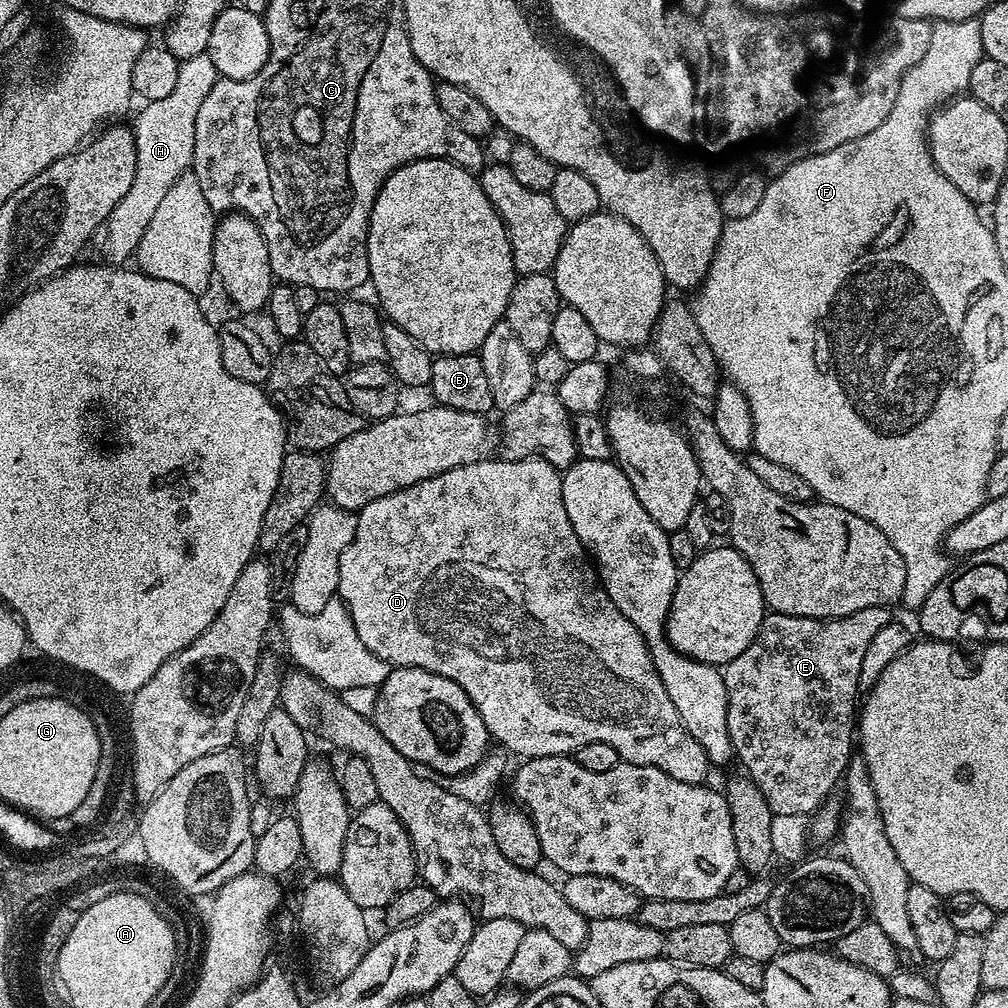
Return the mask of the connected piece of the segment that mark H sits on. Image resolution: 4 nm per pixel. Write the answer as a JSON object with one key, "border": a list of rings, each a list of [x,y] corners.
{"border":[[[207,53],[183,60],[171,94],[165,98],[147,101],[135,122],[132,122],[136,148],[135,178],[130,184],[130,190],[106,219],[102,234],[105,238],[101,259],[109,267],[121,267],[135,255],[137,244],[151,218],[154,218],[159,203],[177,178],[191,169],[195,119],[198,118],[199,107],[219,79]]]}

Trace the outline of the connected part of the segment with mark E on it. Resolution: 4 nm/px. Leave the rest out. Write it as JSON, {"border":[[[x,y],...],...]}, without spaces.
{"border":[[[870,606],[866,610],[858,610],[854,614],[842,618],[815,620],[814,618],[802,618],[801,616],[769,611],[764,617],[754,642],[750,642],[750,646],[746,646],[746,650],[742,650],[742,654],[738,654],[738,658],[723,665],[722,671],[726,682],[726,698],[728,699],[726,726],[730,730],[732,750],[738,764],[740,760],[741,766],[744,767],[741,769],[752,779],[754,786],[758,786],[758,790],[762,790],[762,798],[766,798],[772,815],[796,814],[811,817],[816,809],[835,793],[832,792],[835,788],[837,791],[843,774],[848,769],[848,761],[854,756],[854,729],[858,724],[858,696],[856,700],[856,692],[861,691],[862,657],[866,655],[866,650],[870,646],[870,641],[874,639],[874,634],[878,634],[878,630],[882,630],[882,626],[893,623],[894,616],[891,616],[890,613],[888,608]]]}

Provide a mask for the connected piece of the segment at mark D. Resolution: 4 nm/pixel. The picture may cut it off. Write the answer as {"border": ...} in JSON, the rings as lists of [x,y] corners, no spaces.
{"border":[[[539,458],[479,460],[370,502],[370,506],[360,509],[354,542],[346,546],[338,562],[338,597],[347,608],[358,638],[367,650],[392,666],[425,668],[434,674],[442,674],[442,678],[450,678],[450,682],[458,682],[458,686],[466,690],[470,702],[474,702],[478,714],[482,714],[489,737],[519,758],[566,756],[576,753],[586,746],[586,742],[606,742],[618,750],[625,764],[654,766],[670,774],[670,778],[678,778],[678,782],[687,784],[707,781],[710,765],[706,752],[682,726],[678,710],[674,710],[674,702],[670,702],[670,694],[666,694],[666,686],[662,686],[662,678],[658,678],[658,670],[654,670],[642,634],[638,634],[634,622],[610,602],[593,561],[585,552],[578,534],[574,534],[570,518],[566,518],[566,502],[562,502],[562,472],[550,462]]]}

